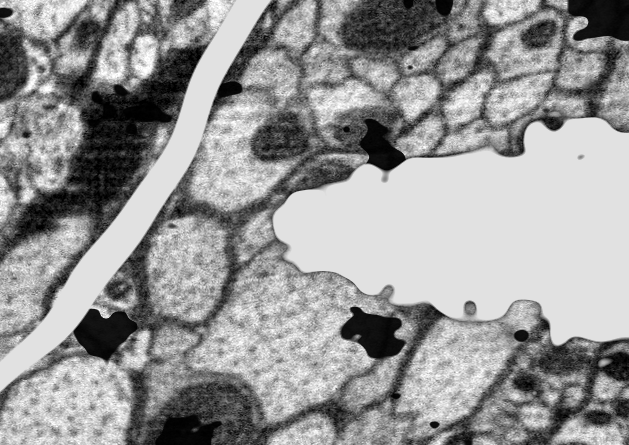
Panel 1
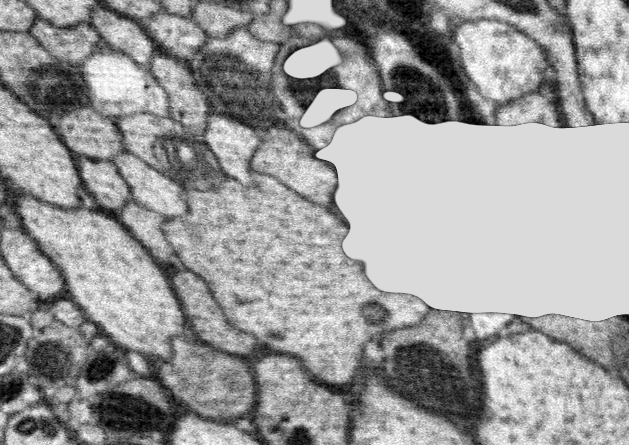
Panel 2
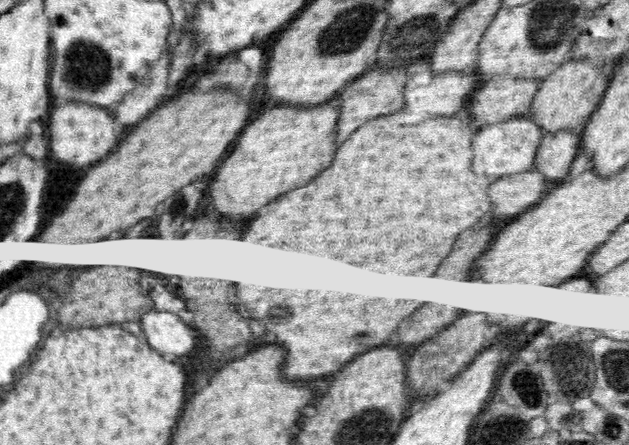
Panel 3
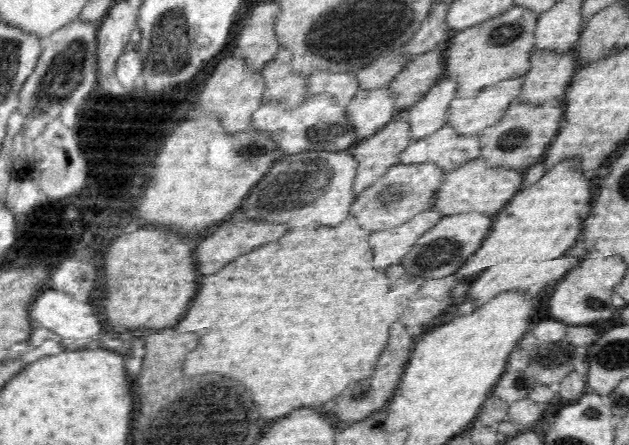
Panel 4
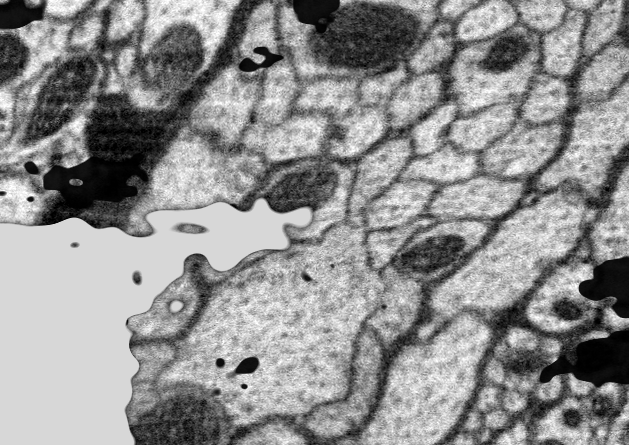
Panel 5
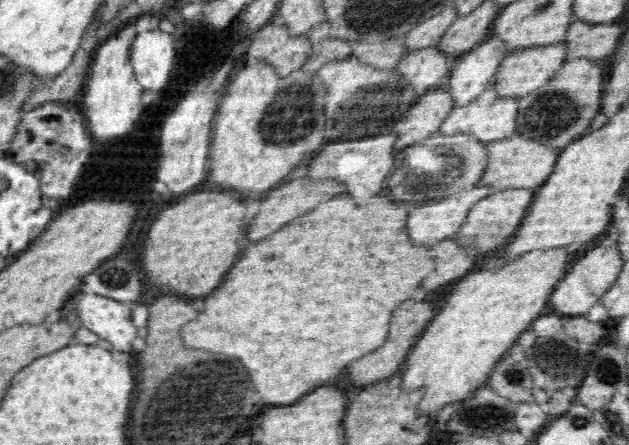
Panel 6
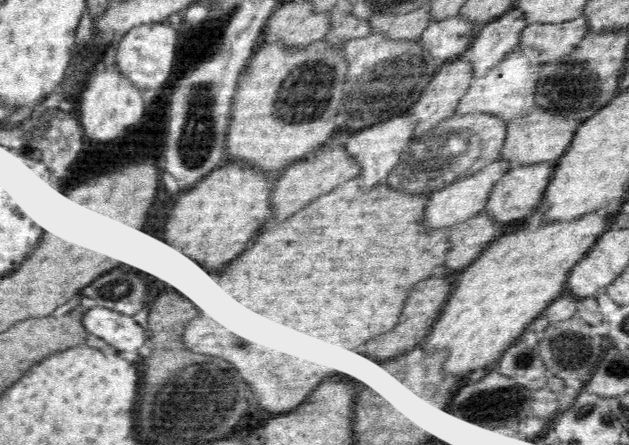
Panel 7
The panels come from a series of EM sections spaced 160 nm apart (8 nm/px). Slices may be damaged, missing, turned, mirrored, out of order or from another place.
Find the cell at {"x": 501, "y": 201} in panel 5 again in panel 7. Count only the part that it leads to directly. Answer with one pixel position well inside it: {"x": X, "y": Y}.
{"x": 538, "y": 138}

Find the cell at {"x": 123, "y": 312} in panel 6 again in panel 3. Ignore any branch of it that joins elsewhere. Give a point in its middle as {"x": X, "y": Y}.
{"x": 165, "y": 332}

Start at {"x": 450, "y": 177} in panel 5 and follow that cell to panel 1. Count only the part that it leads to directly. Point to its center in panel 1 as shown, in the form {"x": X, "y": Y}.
{"x": 477, "y": 141}

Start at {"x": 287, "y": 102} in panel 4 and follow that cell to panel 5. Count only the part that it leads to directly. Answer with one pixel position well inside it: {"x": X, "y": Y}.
{"x": 279, "y": 86}

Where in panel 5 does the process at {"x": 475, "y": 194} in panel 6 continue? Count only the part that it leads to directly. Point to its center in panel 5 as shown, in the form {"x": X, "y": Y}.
{"x": 385, "y": 242}

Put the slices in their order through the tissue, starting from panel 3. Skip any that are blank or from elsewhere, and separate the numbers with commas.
3, 2, 7, 6, 1, 4, 5

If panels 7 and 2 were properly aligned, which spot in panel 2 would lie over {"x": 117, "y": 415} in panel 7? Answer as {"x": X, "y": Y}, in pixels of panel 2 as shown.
{"x": 513, "y": 413}

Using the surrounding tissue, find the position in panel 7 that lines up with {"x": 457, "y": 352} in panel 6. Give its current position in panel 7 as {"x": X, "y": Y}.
{"x": 462, "y": 343}

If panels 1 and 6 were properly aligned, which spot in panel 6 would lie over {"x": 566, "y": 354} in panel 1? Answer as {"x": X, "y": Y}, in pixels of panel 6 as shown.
{"x": 552, "y": 349}

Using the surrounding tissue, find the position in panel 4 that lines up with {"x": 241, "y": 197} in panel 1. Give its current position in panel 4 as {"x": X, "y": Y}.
{"x": 222, "y": 198}

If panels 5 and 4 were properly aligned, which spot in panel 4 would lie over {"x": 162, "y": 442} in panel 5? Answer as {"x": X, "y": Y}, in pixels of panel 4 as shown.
{"x": 180, "y": 444}

